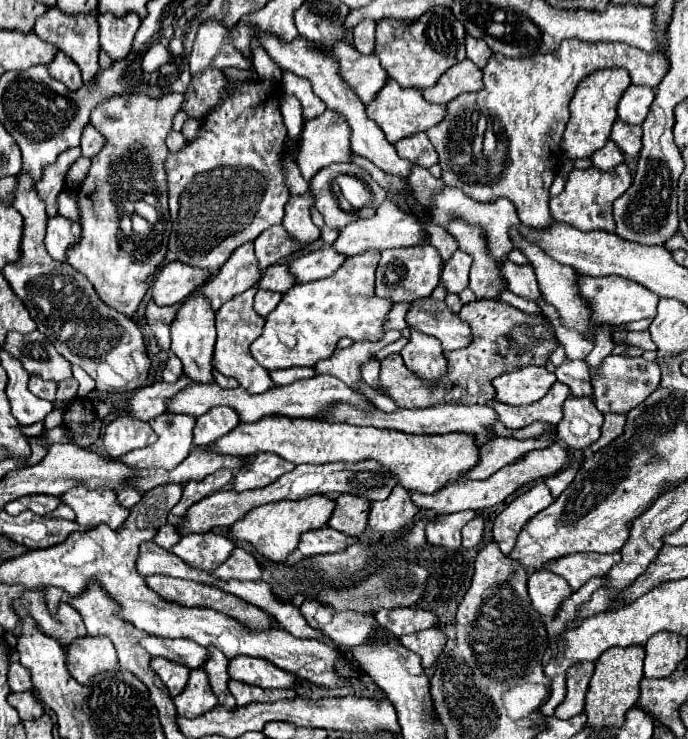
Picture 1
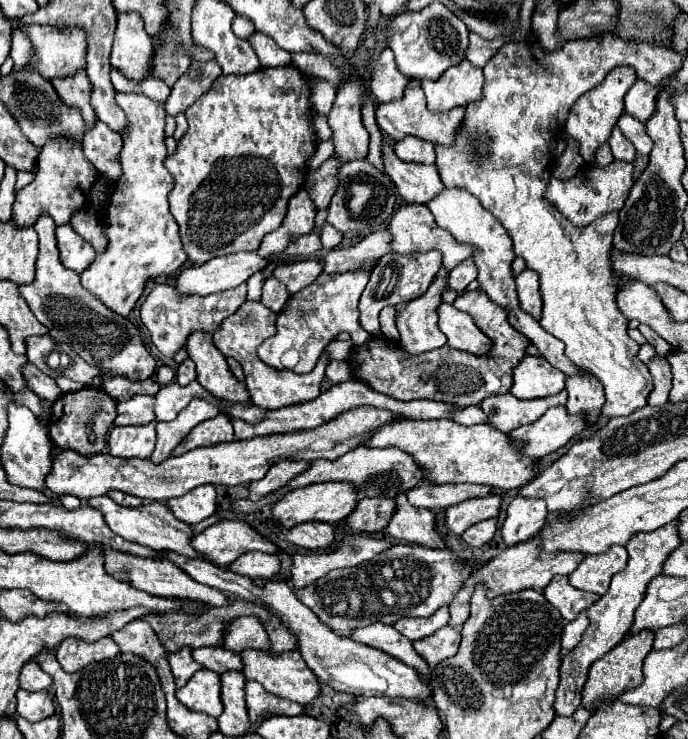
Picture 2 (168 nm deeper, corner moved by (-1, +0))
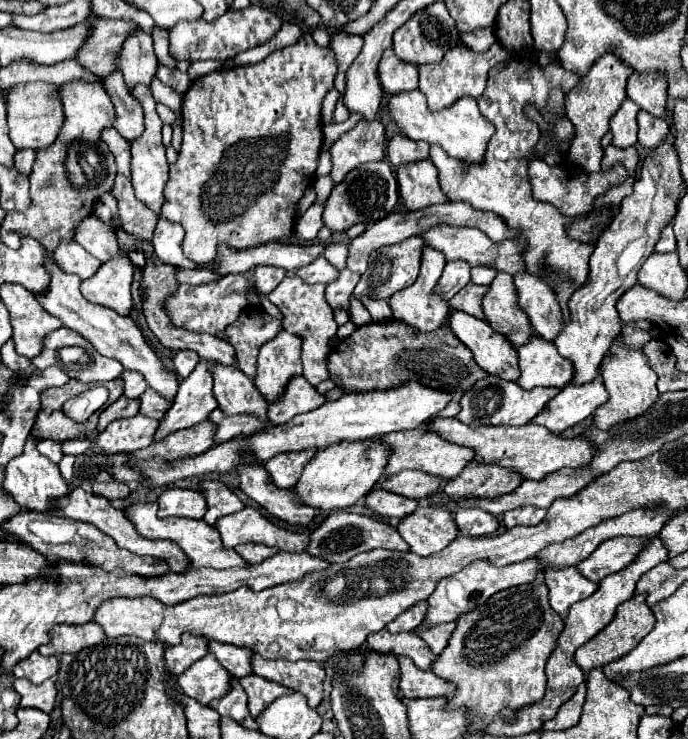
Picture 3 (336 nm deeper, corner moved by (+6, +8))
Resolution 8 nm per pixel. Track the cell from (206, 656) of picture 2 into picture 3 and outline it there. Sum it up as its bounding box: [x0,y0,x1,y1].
[208,640,252,678]

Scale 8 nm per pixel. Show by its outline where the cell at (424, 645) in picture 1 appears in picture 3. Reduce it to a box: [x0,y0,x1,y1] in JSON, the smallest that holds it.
[414,622,456,654]

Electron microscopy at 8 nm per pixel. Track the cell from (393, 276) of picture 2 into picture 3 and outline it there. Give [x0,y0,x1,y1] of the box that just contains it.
[352,236,424,300]

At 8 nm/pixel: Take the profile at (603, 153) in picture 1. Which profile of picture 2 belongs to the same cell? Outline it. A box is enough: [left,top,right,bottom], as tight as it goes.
[609,128,635,162]

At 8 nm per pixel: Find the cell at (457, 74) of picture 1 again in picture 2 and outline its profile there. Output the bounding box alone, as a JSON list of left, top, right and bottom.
[421,60,483,112]

